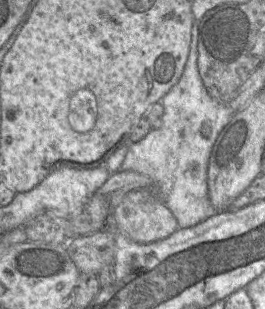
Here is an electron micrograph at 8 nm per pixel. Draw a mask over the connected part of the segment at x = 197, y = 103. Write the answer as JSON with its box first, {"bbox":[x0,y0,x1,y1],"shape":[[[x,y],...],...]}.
{"bbox":[122,21,234,228],"shape":[[[199,21],[191,30],[189,55],[181,78],[160,101],[164,108],[162,125],[142,140],[129,144],[122,171],[135,171],[151,178],[157,195],[175,216],[179,228],[195,226],[217,210],[208,194],[208,166],[213,145],[234,112],[228,104],[213,100],[198,71]]]}

